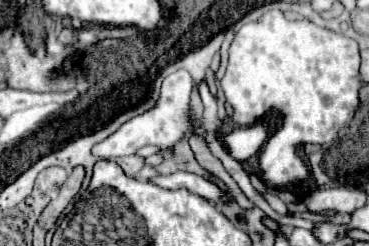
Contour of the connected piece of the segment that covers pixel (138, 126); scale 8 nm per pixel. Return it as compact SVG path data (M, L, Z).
M177 70L177 72L169 74L161 84L161 94L159 94L157 102L153 104L153 108L149 108L147 112L127 120L111 136L97 142L91 152L97 158L117 158L117 156L135 154L141 146L149 146L149 144L157 146L161 152L171 152L177 146L177 142L181 142L185 138L187 132L191 132L203 144L207 144L205 142L203 120L201 118L191 118L191 90L193 90L193 78L187 70Z

